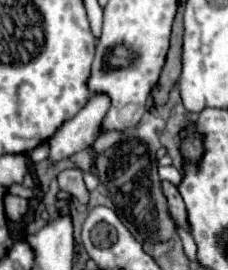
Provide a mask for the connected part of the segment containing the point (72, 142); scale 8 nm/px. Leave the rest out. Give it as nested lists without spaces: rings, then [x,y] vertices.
[[[96,93],[86,107],[72,119],[68,119],[48,141],[50,159],[60,161],[78,151],[88,149],[102,133],[102,121],[110,109],[110,97]]]

